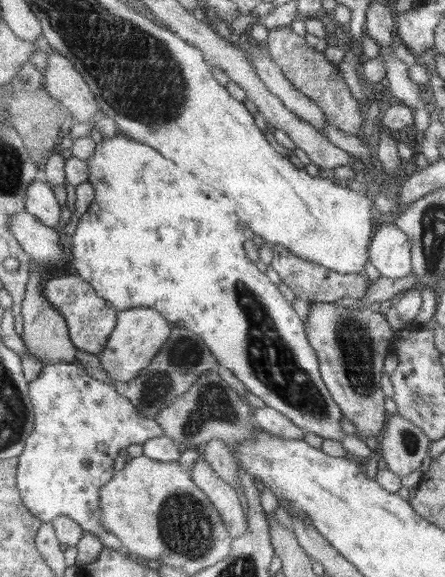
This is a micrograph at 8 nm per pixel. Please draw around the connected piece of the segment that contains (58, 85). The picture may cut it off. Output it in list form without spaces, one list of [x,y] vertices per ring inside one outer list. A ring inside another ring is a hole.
[[[53,49],[48,53],[47,70],[43,75],[43,88],[49,96],[62,102],[77,123],[97,120],[95,115],[100,109],[94,94],[70,60]]]

